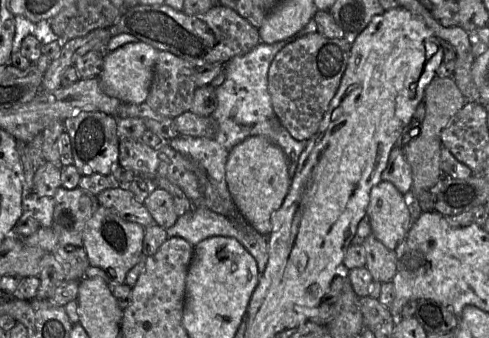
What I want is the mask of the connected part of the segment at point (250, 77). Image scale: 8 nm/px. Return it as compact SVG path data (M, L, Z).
M312 18L301 31L288 39L273 44L260 42L249 53L232 58L224 69L226 70L225 81L216 88L217 105L211 114L219 126L216 136L205 138L180 135L176 138L163 141L167 142L177 152L195 162L206 174L208 180L216 188L222 199L232 200L225 175L228 155L234 146L248 137L262 136L278 146L286 156L289 176L292 178L295 174L300 154L305 148L307 141L294 139L280 124L272 107L268 91L267 74L272 60L286 44L316 31L316 22Z

